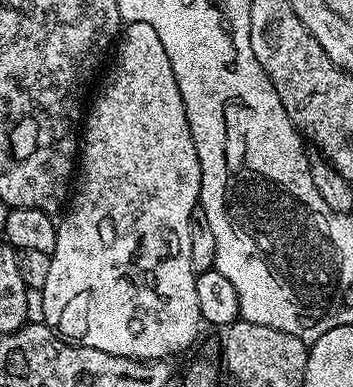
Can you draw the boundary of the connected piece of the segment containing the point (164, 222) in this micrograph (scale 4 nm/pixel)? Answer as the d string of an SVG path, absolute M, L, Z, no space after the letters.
M127 23L115 43L115 54L116 63L112 66L112 75L109 76L108 83L101 88L100 95L93 102L91 99L86 117L82 122L82 145L78 150L78 181L75 183L70 205L56 227L56 243L51 255L50 273L46 276L46 284L43 288L42 301L45 308L45 323L51 326L61 338L73 344L89 346L98 352L106 352L110 356L122 356L153 363L157 360L171 359L171 354L186 349L199 336L200 326L202 327L196 292L197 275L190 268L190 224L192 212L197 209L200 201L202 168L198 164L194 136L190 136L190 124L186 120L182 92L178 92L178 80L174 80L174 68L170 68L170 56L166 56L166 48L162 48L162 40L158 40L158 32L154 32L150 24Z

